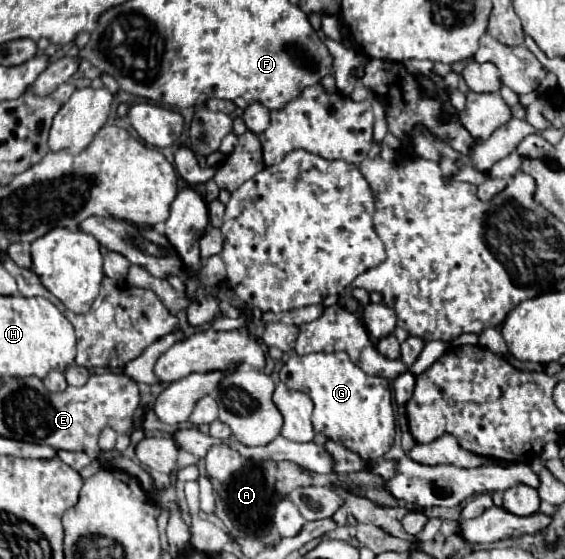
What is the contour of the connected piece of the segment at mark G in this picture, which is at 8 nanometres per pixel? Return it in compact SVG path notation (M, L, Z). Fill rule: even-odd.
M330 352L330 354L306 354L306 356L290 356L278 372L278 380L286 384L290 390L304 392L314 402L312 424L316 434L326 434L330 440L358 452L364 460L376 460L384 456L384 452L392 446L395 438L394 404L390 383L378 376L366 376L354 362L348 360L344 352Z

